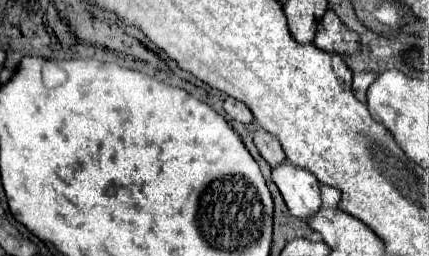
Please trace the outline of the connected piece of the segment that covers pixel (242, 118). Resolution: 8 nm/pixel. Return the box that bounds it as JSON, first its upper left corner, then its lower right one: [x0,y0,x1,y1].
[223,98,253,124]

